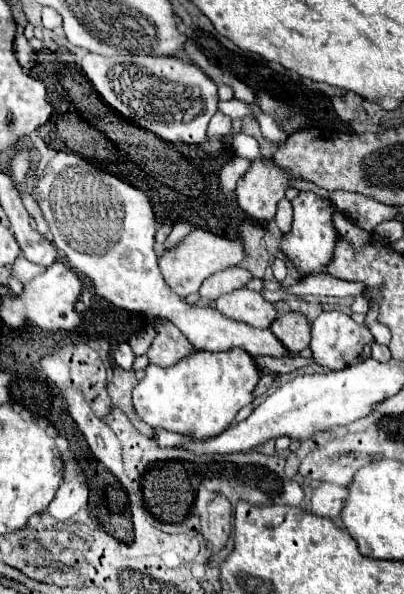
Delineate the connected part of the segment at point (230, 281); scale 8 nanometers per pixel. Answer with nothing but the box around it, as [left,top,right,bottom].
[200,269,252,301]

